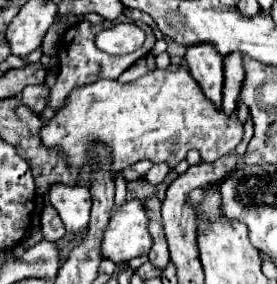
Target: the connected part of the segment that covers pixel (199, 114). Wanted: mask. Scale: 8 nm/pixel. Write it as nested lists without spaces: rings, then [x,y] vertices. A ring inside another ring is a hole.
[[[169,64],[165,70],[155,68],[153,72],[129,84],[119,84],[117,80],[99,80],[85,88],[77,88],[71,92],[65,108],[57,110],[55,118],[47,120],[47,124],[41,128],[41,140],[47,144],[47,148],[63,150],[69,164],[75,168],[93,168],[93,160],[85,156],[85,148],[89,148],[93,142],[107,144],[113,150],[113,172],[119,172],[143,158],[151,160],[153,164],[165,162],[173,172],[173,168],[185,160],[189,150],[197,150],[203,162],[215,162],[217,158],[233,152],[241,138],[243,126],[237,116],[233,120],[225,120],[225,112],[213,108],[211,100],[205,100],[205,94],[193,76],[189,76],[189,70],[179,64]]]

